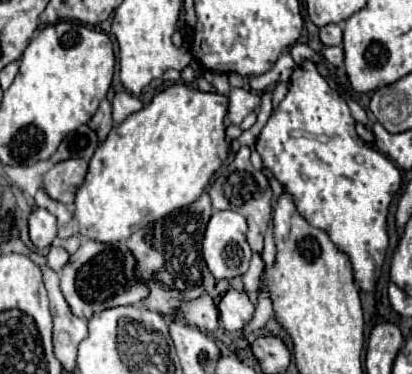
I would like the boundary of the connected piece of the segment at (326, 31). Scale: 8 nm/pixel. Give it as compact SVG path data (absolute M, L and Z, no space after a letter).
M331 23L331 25L325 25L325 27L321 27L321 31L319 31L319 37L321 37L321 41L323 41L323 45L341 45L341 27L339 25L335 25L335 23Z

